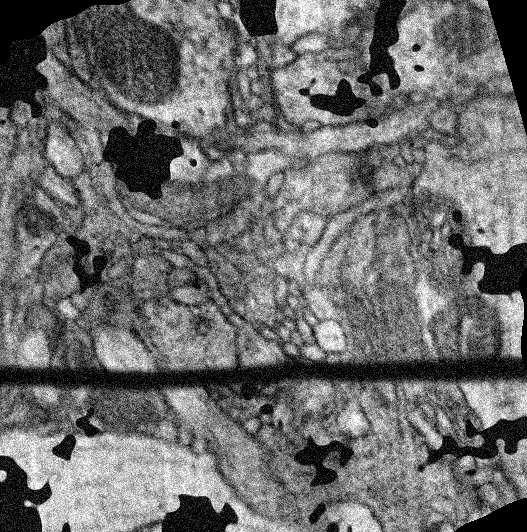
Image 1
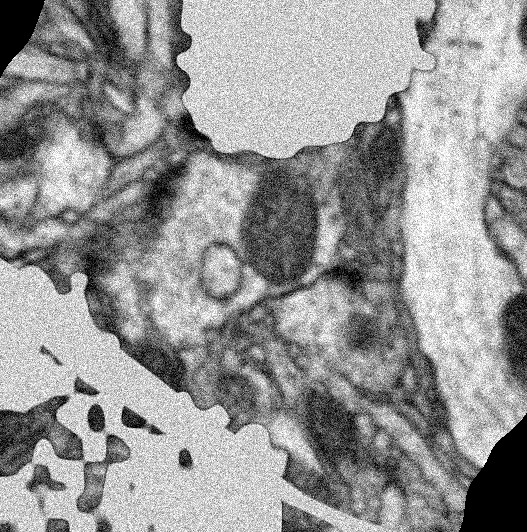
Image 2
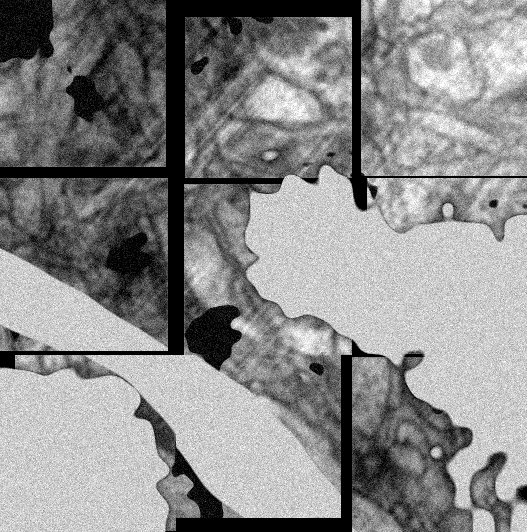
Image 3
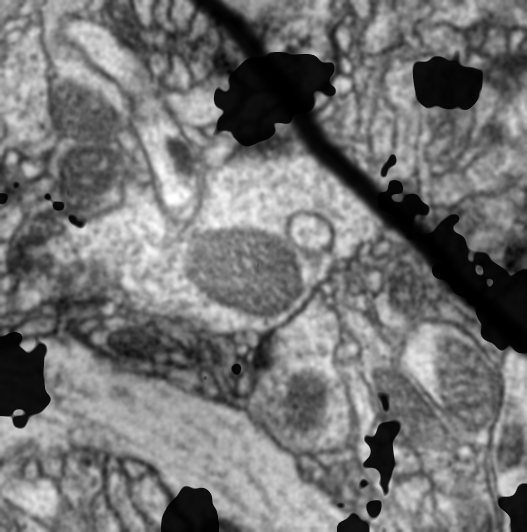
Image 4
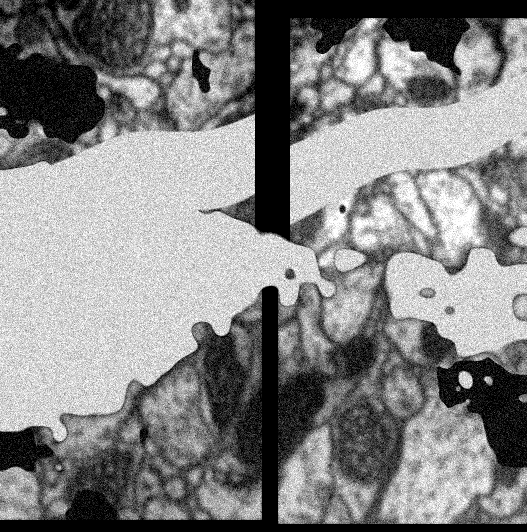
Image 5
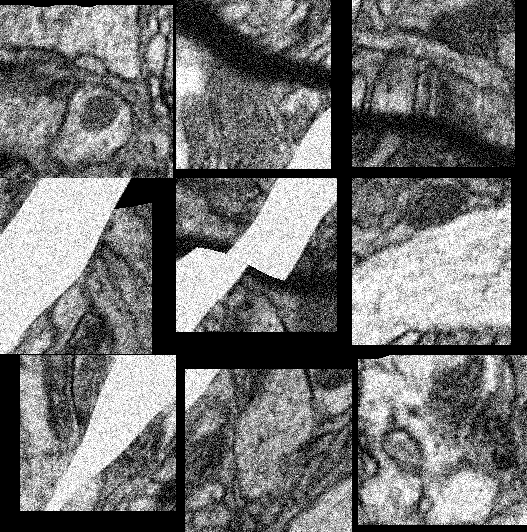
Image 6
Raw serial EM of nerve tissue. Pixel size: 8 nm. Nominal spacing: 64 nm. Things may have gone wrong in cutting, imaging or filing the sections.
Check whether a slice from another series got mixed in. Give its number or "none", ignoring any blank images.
5

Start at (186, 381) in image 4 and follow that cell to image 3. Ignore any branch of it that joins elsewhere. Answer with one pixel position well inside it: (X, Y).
(253, 368)

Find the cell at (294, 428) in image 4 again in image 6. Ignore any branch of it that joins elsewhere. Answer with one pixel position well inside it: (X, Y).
(276, 432)

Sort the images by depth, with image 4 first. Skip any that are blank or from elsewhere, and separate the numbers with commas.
4, 2, 6, 3, 1

